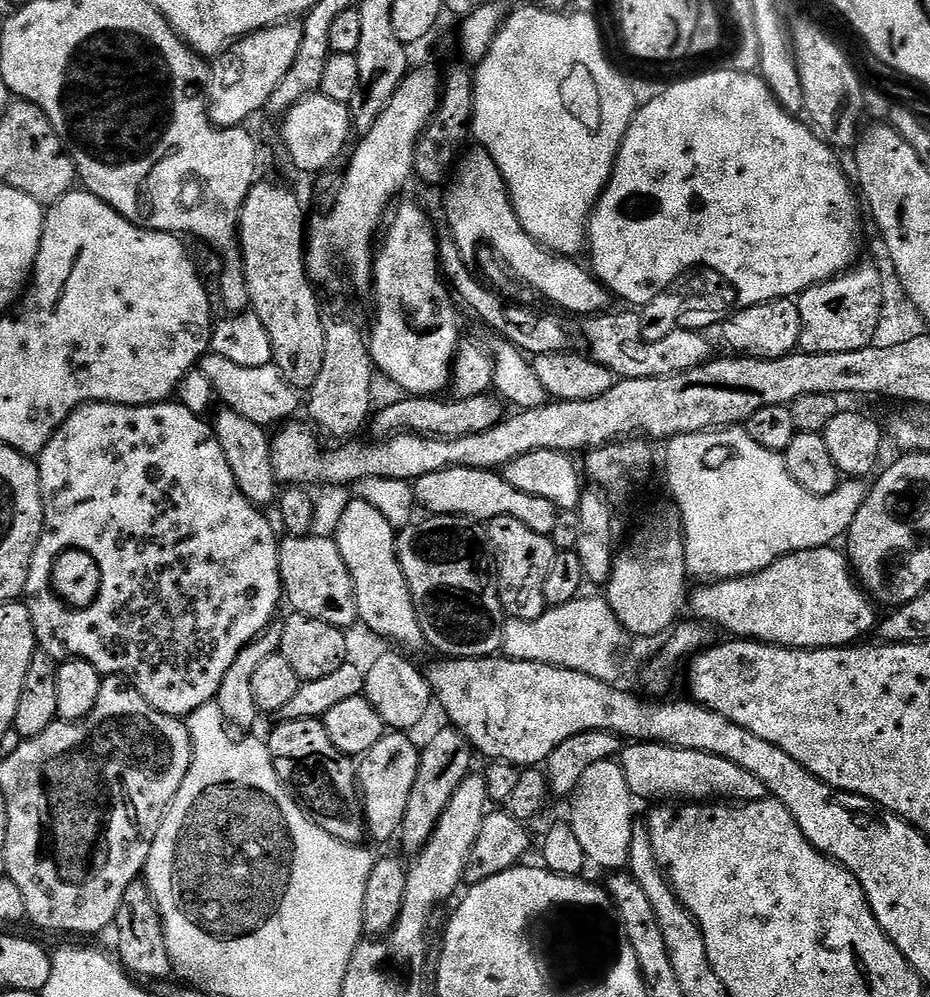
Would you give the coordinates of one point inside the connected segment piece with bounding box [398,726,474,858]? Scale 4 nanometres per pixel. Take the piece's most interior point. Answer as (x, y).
(446, 761)

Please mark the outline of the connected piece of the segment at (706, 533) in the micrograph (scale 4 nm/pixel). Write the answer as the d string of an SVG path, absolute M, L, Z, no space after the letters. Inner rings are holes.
M740 426L673 436L666 448L664 464L668 467L668 488L676 499L674 507L680 513L686 550L684 561L689 573L700 582L739 580L769 568L775 560L791 552L835 545L836 539L839 536L841 539L854 522L866 495L865 485L851 478L845 479L829 496L802 490L802 486L794 482L783 455L758 446Z

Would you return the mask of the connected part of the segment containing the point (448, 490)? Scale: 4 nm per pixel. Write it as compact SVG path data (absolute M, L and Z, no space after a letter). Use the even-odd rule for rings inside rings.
M447 468L438 470L438 474L426 474L426 478L418 478L414 482L415 503L425 508L425 513L433 516L466 516L477 522L487 522L499 516L518 518L518 522L526 522L534 534L551 536L555 524L558 523L558 514L561 509L554 506L554 502L546 502L546 498L534 498L534 494L526 494L510 482L506 482L499 471L474 470L473 468Z

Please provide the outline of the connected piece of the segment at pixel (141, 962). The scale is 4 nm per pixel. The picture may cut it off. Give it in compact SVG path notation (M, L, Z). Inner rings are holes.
M143 879L135 880L130 886L126 886L126 894L122 894L122 906L116 915L114 930L118 932L120 954L118 958L127 973L152 980L171 977L174 969L172 960L169 958L169 948L165 942L164 925L152 891Z

